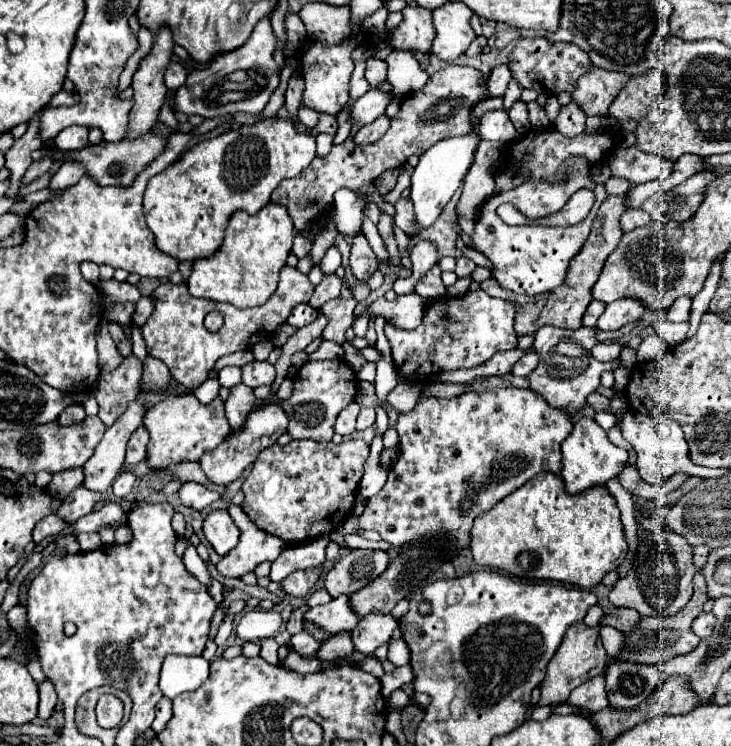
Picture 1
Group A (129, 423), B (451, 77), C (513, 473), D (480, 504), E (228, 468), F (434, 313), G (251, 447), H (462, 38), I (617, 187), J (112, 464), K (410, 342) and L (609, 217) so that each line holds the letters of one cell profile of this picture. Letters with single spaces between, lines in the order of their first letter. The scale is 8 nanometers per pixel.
A J
B
C D
E G
F K
H
I
L

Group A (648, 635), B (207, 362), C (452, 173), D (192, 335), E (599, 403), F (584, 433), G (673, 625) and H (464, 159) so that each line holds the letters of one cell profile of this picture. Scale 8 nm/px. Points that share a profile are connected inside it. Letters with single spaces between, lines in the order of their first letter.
A G
B D
C H
E
F

